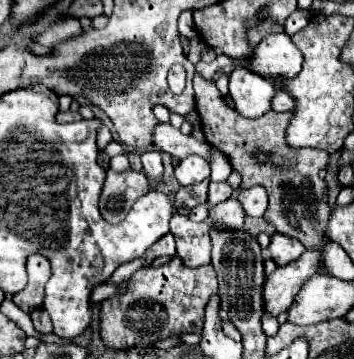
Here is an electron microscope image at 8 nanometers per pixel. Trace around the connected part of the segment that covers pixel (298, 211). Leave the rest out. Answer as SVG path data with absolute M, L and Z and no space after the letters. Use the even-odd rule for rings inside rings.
M198 72L194 74L194 94L206 142L230 158L232 168L242 174L242 188L262 184L268 190L270 206L266 210L266 220L274 224L280 234L298 238L306 248L318 248L320 242L326 240L324 228L330 216L328 186L318 176L318 172L330 162L328 152L312 148L294 150L286 144L286 128L292 120L292 112L270 110L256 120L244 118L224 102L214 80L206 80Z

